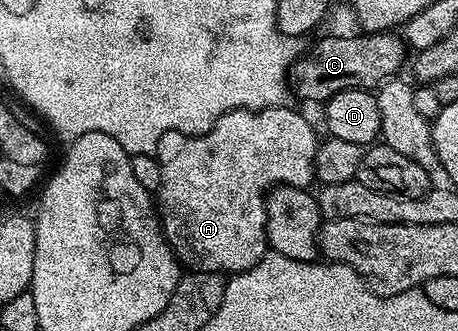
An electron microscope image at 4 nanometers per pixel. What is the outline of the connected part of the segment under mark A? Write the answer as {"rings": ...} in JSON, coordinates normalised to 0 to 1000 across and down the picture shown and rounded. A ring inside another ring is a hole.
{"rings":[[[629,323],[489,338],[461,393],[434,411],[408,411],[404,399],[354,405],[336,462],[354,502],[354,562],[345,583],[349,686],[376,764],[404,813],[513,828],[552,810],[590,758],[581,719],[585,583],[616,556],[670,571],[672,553],[692,541],[694,408],[659,341]]]}

